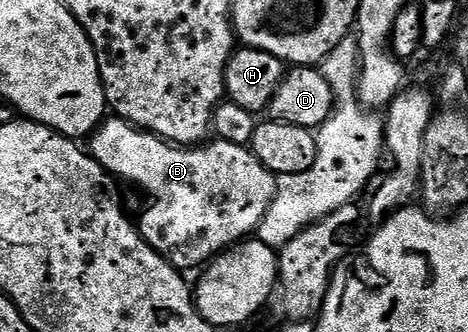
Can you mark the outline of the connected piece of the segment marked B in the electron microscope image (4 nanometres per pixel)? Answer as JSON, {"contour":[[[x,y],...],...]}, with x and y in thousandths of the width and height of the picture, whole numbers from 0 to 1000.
{"contour":[[[246,349],[224,352],[197,395],[192,425],[194,470],[224,518],[248,542],[267,536],[316,593],[316,623],[299,669],[295,657],[297,699],[316,726],[321,747],[338,756],[374,813],[387,819],[404,819],[417,801],[434,804],[481,747],[494,747],[506,729],[545,708],[590,587],[592,527],[579,524],[528,440],[468,422],[444,422],[415,440],[380,440],[314,392],[291,389],[271,355]]]}

